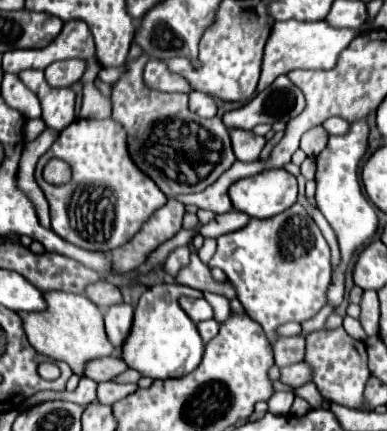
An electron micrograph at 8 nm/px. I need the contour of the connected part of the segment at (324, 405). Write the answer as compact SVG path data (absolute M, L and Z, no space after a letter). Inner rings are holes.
M304 383L304 387L296 387L294 395L306 399L312 409L330 409L330 403L326 399L322 399L322 395L318 393L314 383Z

